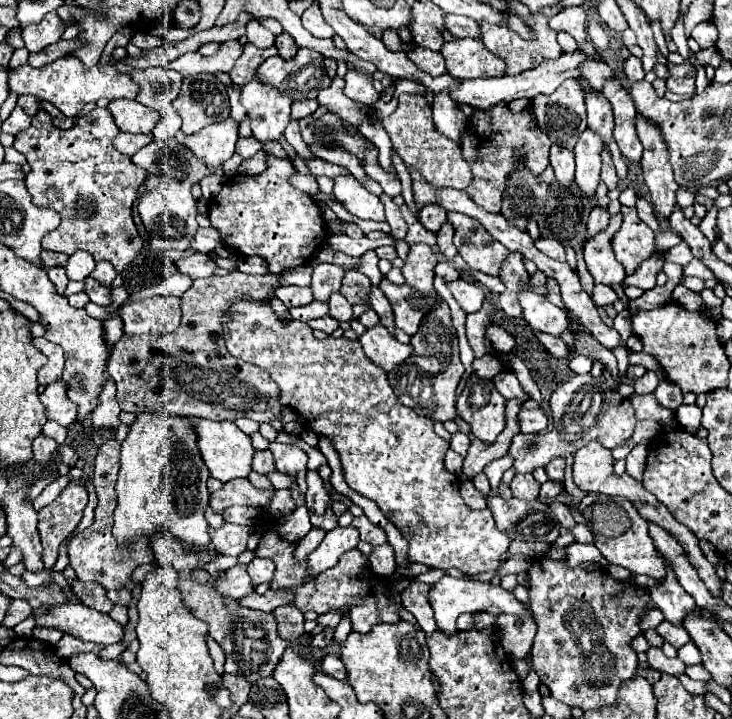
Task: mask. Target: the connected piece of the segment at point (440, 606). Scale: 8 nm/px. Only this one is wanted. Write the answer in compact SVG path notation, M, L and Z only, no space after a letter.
M443 576L437 584L431 586L429 592L429 602L435 610L435 622L437 622L437 630L443 632L445 636L453 636L457 634L457 616L463 612L483 612L489 606L497 606L499 610L503 610L505 614L515 614L515 616L527 616L531 618L533 612L529 606L525 606L523 602L519 602L511 592L507 592L501 586L493 586L493 584L483 584L477 580L461 580L461 578L451 578L451 576Z

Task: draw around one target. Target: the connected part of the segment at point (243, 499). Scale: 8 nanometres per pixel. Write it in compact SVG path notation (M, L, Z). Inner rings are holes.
M235 478L225 482L221 490L211 492L209 502L217 514L223 514L229 506L235 506L235 504L253 506L265 514L269 502L273 500L273 494L275 494L275 488L261 490L261 488L255 488L247 478Z

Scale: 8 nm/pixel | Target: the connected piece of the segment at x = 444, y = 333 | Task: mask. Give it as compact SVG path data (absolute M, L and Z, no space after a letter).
M441 296L435 302L437 302L437 306L423 318L417 334L411 338L413 354L407 360L403 360L397 368L393 368L387 374L387 378L389 378L393 392L405 406L419 412L419 416L427 416L431 420L445 422L445 420L453 420L457 416L455 390L457 390L459 380L465 374L465 368L459 360L457 332L451 322L449 306L445 304L445 300Z

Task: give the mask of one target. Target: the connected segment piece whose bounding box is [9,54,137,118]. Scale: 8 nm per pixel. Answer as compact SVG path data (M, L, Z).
M75 54L61 56L43 68L33 68L29 64L23 64L15 70L9 70L9 90L15 94L31 94L39 100L47 100L55 108L59 108L61 114L69 118L79 114L87 102L97 102L101 98L107 98L107 100L131 98L133 100L137 96L135 82L131 82L129 76L123 76L113 66L93 66L91 70L87 70Z

